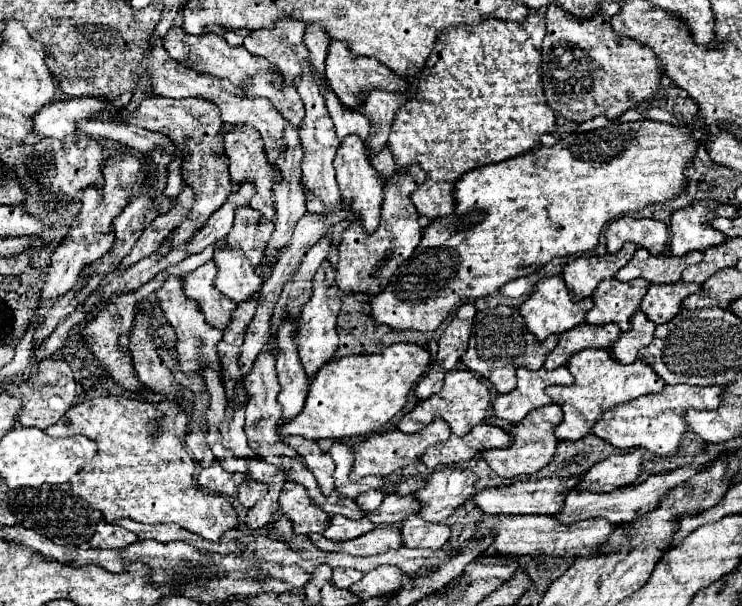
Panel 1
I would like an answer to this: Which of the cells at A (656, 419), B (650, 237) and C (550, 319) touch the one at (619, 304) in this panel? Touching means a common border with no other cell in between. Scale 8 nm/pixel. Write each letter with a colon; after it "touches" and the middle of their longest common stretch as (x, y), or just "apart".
A: apart
B: apart
C: touches (590, 309)

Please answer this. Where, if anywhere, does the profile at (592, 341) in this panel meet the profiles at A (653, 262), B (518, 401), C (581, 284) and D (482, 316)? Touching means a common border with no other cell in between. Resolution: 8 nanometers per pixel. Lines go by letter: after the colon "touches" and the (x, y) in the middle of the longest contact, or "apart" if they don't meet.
A: apart
B: touches (553, 369)
C: apart
D: touches (551, 350)

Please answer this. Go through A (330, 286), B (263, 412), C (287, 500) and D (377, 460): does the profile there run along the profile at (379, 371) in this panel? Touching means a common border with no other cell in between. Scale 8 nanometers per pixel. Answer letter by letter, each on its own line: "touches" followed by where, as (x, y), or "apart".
A: touches (320, 367)
B: touches (279, 432)
C: apart
D: touches (375, 431)

